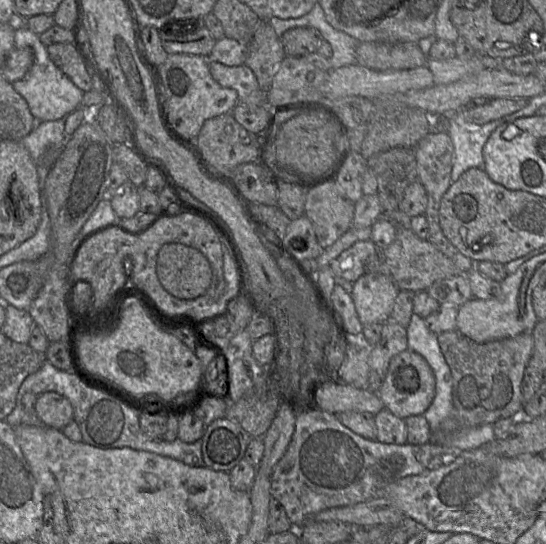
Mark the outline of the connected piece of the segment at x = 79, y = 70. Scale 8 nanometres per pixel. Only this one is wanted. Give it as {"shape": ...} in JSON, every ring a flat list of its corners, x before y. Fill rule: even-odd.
{"shape":[[71,43,47,46,50,60,82,91,92,89,92,80,83,61]]}

